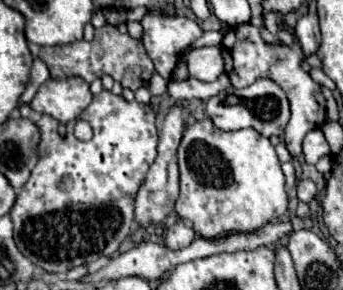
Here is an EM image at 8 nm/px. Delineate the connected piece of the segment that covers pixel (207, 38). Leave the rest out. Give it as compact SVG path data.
M205 31L199 39L195 39L189 49L197 49L197 47L207 47L207 45L221 45L221 31Z

